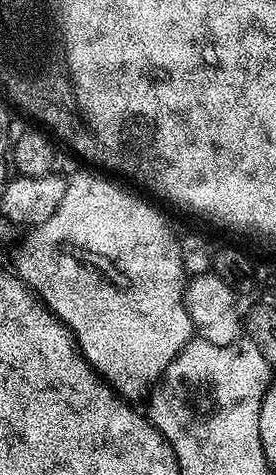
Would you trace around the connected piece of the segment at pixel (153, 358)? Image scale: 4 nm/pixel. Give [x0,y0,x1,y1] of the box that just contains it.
[16,175,195,401]

